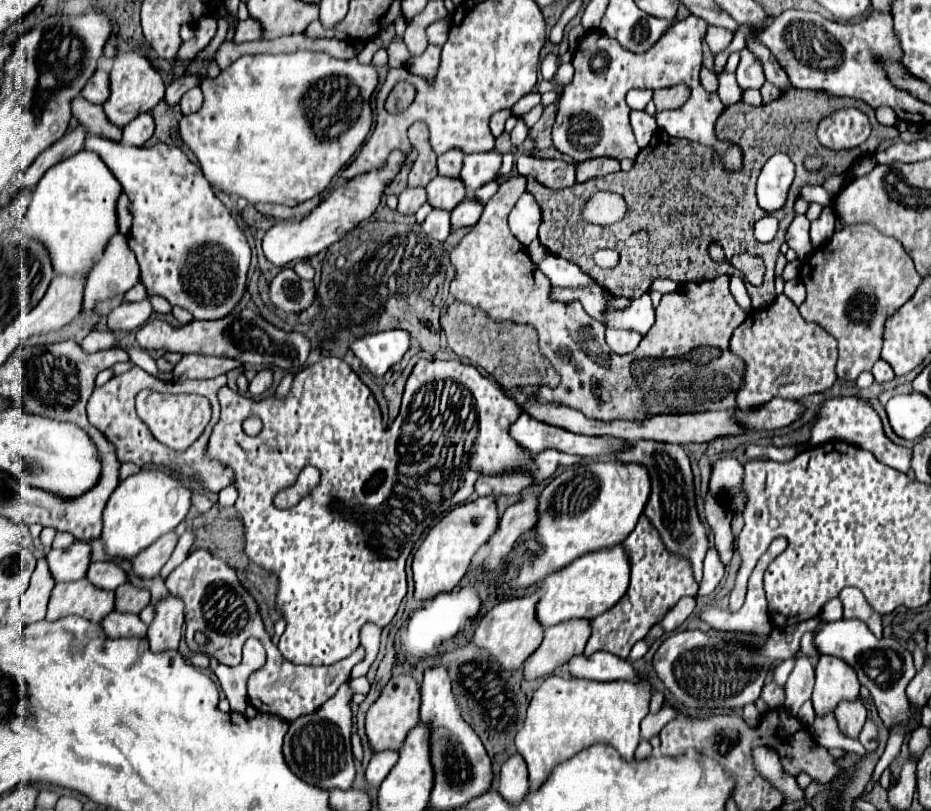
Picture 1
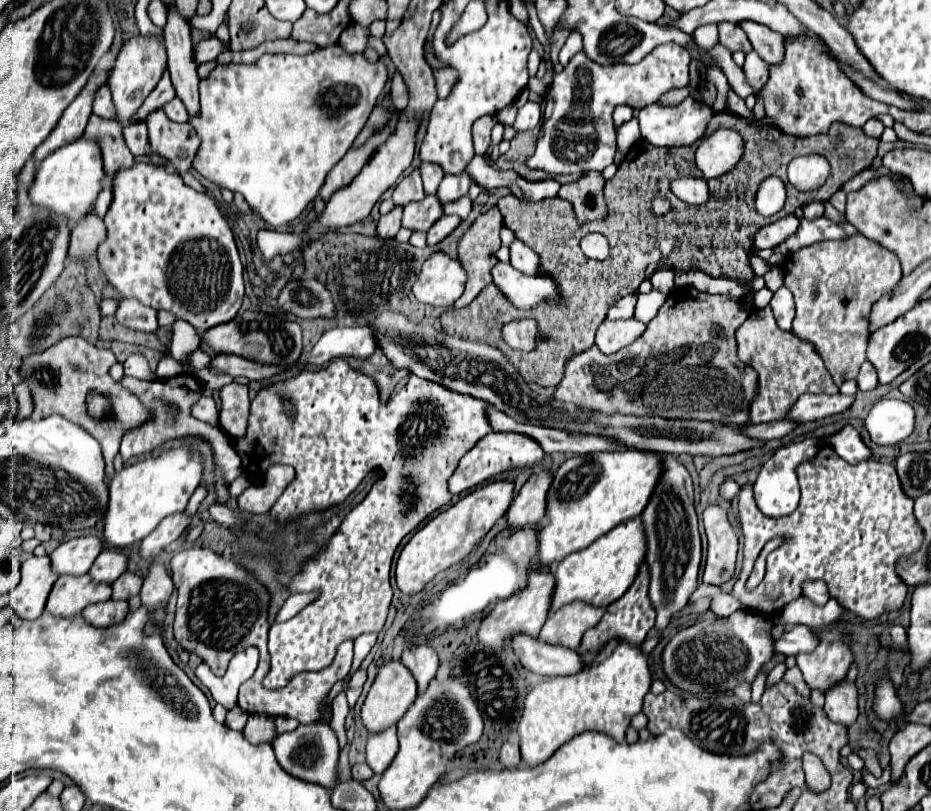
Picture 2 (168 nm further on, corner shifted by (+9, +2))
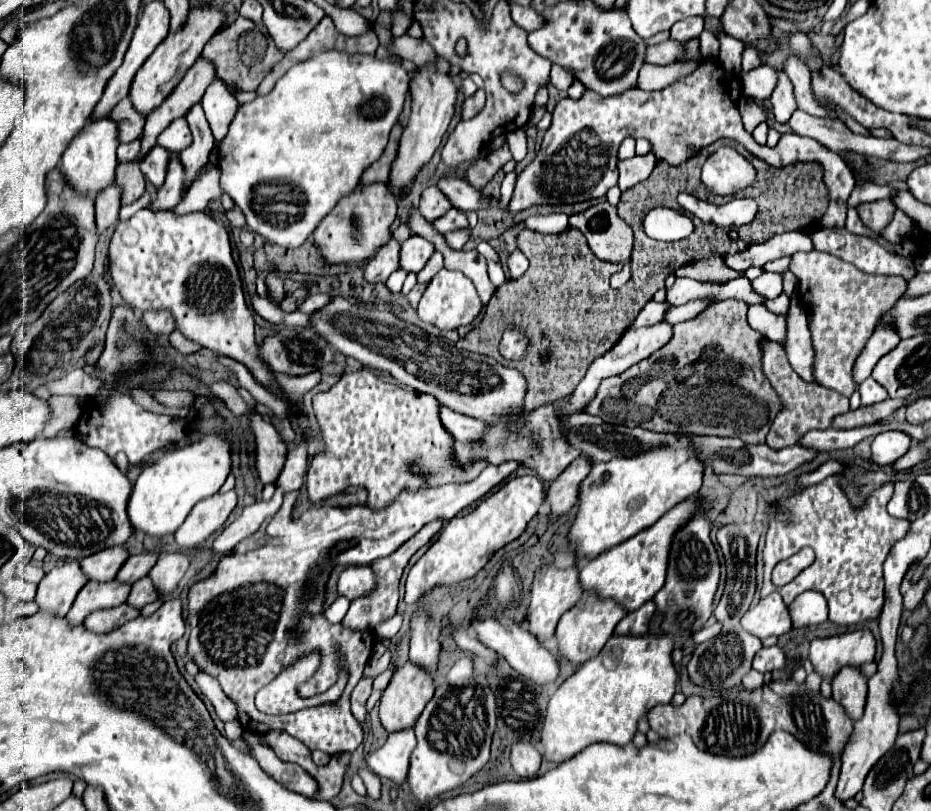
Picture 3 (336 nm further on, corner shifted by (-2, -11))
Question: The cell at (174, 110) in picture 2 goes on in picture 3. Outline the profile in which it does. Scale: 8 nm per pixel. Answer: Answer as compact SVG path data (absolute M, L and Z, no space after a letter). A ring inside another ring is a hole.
M177 118L173 120L165 132L161 132L161 136L157 138L157 142L167 148L169 152L181 152L183 148L187 148L191 144L191 132L189 132L189 124L185 118Z

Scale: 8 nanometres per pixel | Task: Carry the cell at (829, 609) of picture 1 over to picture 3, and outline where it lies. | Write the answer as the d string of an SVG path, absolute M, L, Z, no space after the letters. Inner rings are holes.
M815 590L803 592L793 602L793 606L789 606L789 614L791 614L791 620L793 620L795 628L821 624L829 618L827 600L825 600L825 596L821 596L821 592L815 592Z

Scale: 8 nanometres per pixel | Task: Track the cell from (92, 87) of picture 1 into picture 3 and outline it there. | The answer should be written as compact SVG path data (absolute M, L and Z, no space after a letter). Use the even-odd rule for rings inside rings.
M125 98L113 108L113 122L117 124L117 134L119 142L131 142L141 136L143 126L145 126L145 116L137 114L131 106L131 100Z

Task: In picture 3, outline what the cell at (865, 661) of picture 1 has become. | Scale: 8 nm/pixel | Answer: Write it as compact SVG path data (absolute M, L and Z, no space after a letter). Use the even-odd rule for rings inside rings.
M781 646L761 648L757 656L753 658L753 668L759 672L773 672L773 670L785 670L787 668L787 656Z

